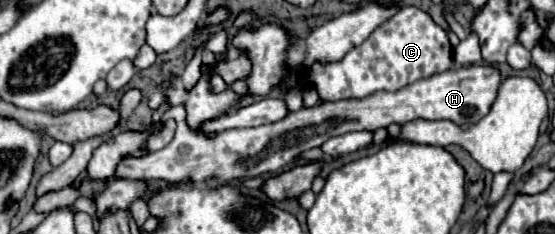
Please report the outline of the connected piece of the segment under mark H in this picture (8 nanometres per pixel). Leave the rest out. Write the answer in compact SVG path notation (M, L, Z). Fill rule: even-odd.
M492 64L464 66L448 70L424 80L418 80L398 92L376 92L364 100L338 100L322 102L312 108L302 108L288 114L284 120L240 130L224 130L214 138L198 134L184 124L184 108L172 108L176 120L176 134L172 142L144 156L144 160L124 160L120 164L120 176L166 180L166 182L230 182L236 178L256 178L262 174L274 174L290 164L294 156L314 146L322 146L328 138L354 130L378 130L388 124L404 124L416 118L424 120L452 120L458 126L472 126L484 118L494 102L494 92L500 86L500 70Z

